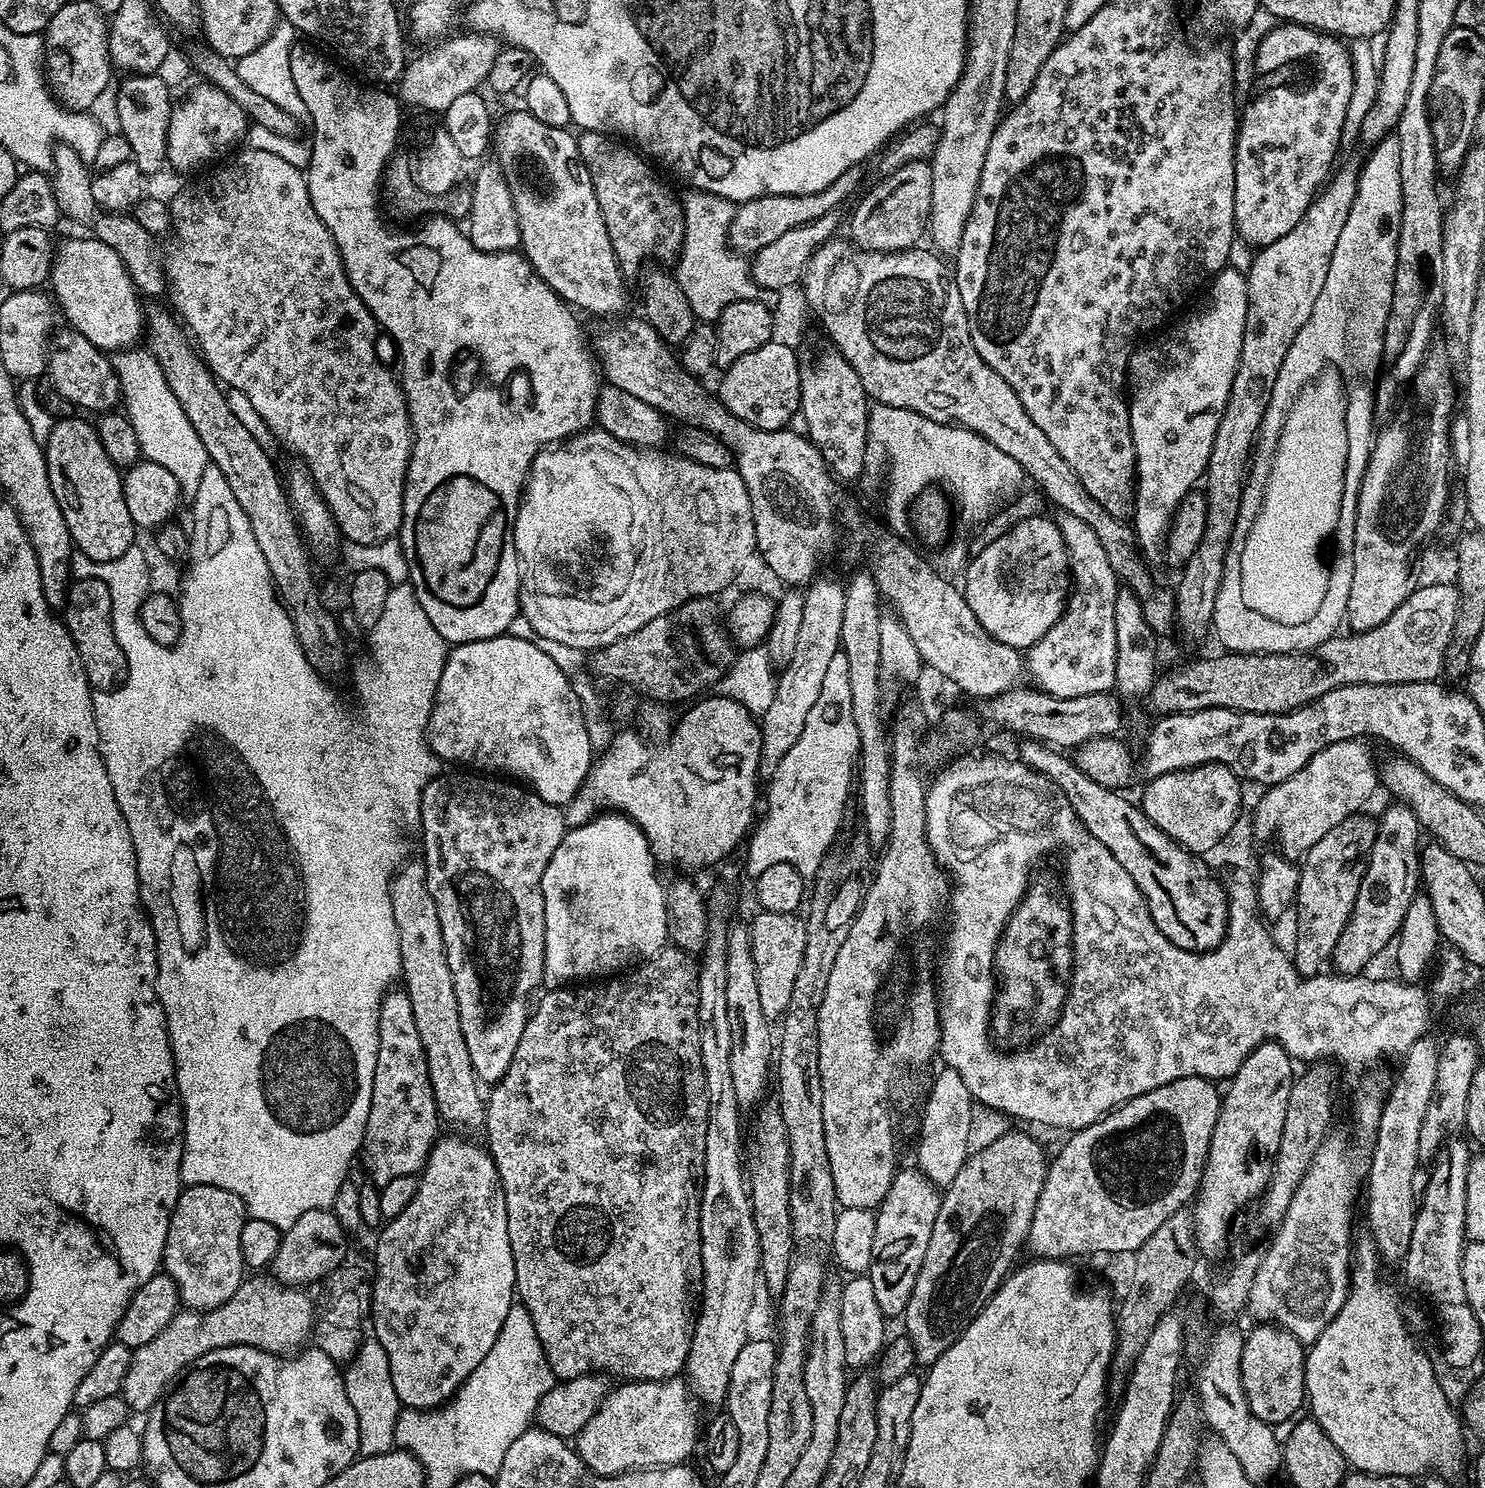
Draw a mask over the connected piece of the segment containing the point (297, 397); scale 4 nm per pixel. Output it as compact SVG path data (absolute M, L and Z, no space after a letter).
M251 146L245 148L245 152L238 153L229 164L221 163L217 172L194 181L189 188L182 189L170 200L170 232L173 236L168 244L168 252L166 248L162 256L167 297L172 298L171 307L175 315L186 325L213 376L221 385L241 392L248 399L249 406L264 419L265 426L290 451L297 452L304 459L301 460L303 467L308 469L321 498L328 503L332 517L340 527L341 537L349 544L377 544L383 540L391 540L400 530L404 479L412 453L412 423L408 417L404 389L400 387L400 381L394 372L392 376L391 370L380 361L380 356L376 353L378 325L362 298L358 298L354 286L350 286L338 246L330 230L326 230L326 222L322 222L322 218L318 218L318 213L314 211L314 202L310 202L307 175L301 169L290 166L290 162L283 158L269 154L267 150L258 150Z

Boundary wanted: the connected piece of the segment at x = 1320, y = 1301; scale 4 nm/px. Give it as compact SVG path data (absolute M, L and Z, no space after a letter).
M1368 1088L1360 1092L1352 1100L1352 1136L1356 1145L1352 1148L1352 1156L1339 1152L1336 1148L1325 1146L1314 1158L1310 1170L1302 1178L1298 1190L1294 1190L1294 1198L1290 1198L1290 1206L1282 1218L1280 1227L1271 1237L1270 1243L1263 1249L1260 1265L1254 1274L1254 1286L1250 1286L1248 1295L1249 1313L1253 1312L1260 1322L1271 1322L1278 1328L1284 1328L1301 1342L1311 1342L1330 1326L1330 1322L1342 1310L1348 1297L1348 1277L1350 1261L1354 1251L1354 1235L1352 1236L1352 1207L1356 1204L1356 1195L1361 1195L1362 1181L1366 1176L1369 1153L1372 1142L1376 1138L1378 1122L1382 1118L1384 1096Z

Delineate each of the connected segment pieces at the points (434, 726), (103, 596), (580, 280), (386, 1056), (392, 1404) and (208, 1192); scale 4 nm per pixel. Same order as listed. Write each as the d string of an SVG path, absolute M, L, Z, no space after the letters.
M509 634L503 636L495 636L494 638L486 638L485 640L479 640L478 642L466 642L465 644L457 644L447 653L447 660L445 662L445 668L442 670L442 678L438 682L438 690L436 691L436 701L432 704L432 716L428 720L428 730L426 733L428 737L428 745L432 747L433 752L440 757L441 761L448 762L448 760L453 760L456 766L464 766L460 764L469 764L469 769L479 770L484 774L503 774L508 778L515 778L517 781L523 782L525 785L531 787L533 792L538 794L538 798L542 798L546 802L551 804L558 804L561 806L567 806L567 804L576 797L578 790L589 769L592 768L592 761L594 759L594 749L590 744L589 735L586 734L586 725L583 721L582 707L579 705L579 700L574 690L571 689L570 682L567 680L567 675L558 668L557 663L554 662L554 658L550 658L549 655L544 654L542 650L538 648L536 642L534 641L523 641L522 638L514 637Z
M96 576L77 577L71 581L65 598L67 604L62 619L74 638L89 684L100 692L110 692L120 687L128 676L128 659L114 635L110 588Z
M527 110L510 113L501 124L499 121L495 125L494 130L494 156L513 194L514 210L521 228L519 247L523 255L538 275L573 309L581 313L594 312L598 316L620 314L615 312L622 311L628 304L628 292L624 289L626 277L616 261L610 234L606 234L606 222L602 222L602 210L594 194L588 167L580 157L577 137L571 136L567 127L555 128L540 122Z
M389 990L380 1000L378 1054L362 1145L362 1160L364 1156L364 1168L372 1175L371 1183L382 1186L393 1178L416 1176L441 1135L440 1127L440 1112L430 1086L422 1038L418 1026L414 1026L412 1003L407 992Z
M374 1338L359 1343L355 1355L345 1367L344 1385L350 1404L354 1406L358 1417L360 1456L377 1456L391 1451L395 1445L394 1426L401 1414L402 1405L394 1391L389 1359L381 1343Z
M187 1185L181 1191L178 1202L168 1218L168 1233L162 1261L163 1271L178 1286L181 1305L194 1312L205 1312L222 1306L234 1290L246 1279L246 1269L242 1258L242 1226L246 1219L246 1209L238 1194L222 1190L222 1186Z

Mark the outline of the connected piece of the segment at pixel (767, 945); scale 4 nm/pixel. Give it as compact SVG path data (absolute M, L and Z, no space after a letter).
M760 910L757 913L757 916L750 920L750 931L754 964L758 970L758 998L762 1001L762 1014L766 1014L768 1021L776 1022L783 1017L784 1011L790 1006L794 980L798 978L798 970L802 966L802 956L806 950L806 926L804 920L796 912L765 912Z

